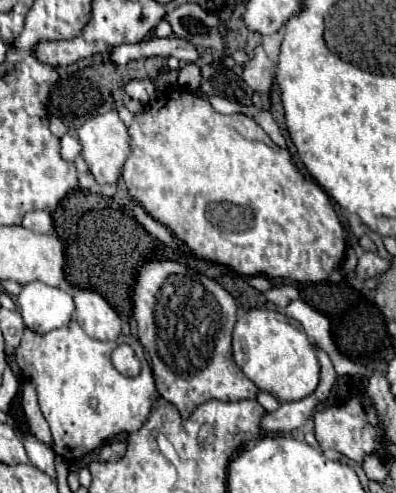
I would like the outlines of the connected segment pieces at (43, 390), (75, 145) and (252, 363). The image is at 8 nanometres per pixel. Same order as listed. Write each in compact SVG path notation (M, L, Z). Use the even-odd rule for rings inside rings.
M76 321L44 335L26 329L16 359L22 375L28 377L38 391L40 409L50 423L54 437L52 449L68 461L94 451L122 431L138 431L150 415L150 397L156 391L156 385L144 349L136 337L120 335L118 341L98 341L88 337ZM120 343L128 343L142 361L138 377L124 377L112 365L110 355Z
M66 133L66 135L62 137L60 145L62 145L62 157L64 157L66 161L74 161L74 159L80 155L80 151L82 151L78 139L72 137L70 133Z
M250 309L246 315L242 315L234 325L232 351L242 373L258 389L278 397L280 403L304 399L318 387L320 365L314 347L310 345L304 329L278 311Z

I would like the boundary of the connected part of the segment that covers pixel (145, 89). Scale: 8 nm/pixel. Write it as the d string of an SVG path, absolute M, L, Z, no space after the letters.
M146 77L146 79L134 79L130 83L126 83L126 93L132 97L132 99L138 99L142 103L148 103L154 99L156 95L156 89L154 89L154 83Z

